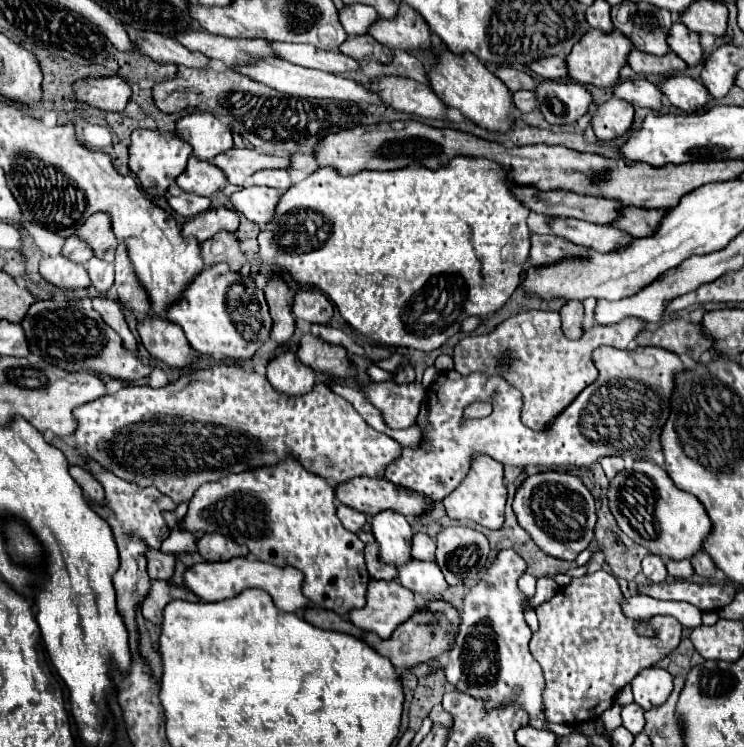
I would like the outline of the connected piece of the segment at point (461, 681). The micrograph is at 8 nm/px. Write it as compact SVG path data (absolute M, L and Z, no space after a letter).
M501 549L497 559L487 567L481 581L469 589L463 599L461 631L457 635L455 647L449 651L445 675L457 691L473 697L487 697L489 707L501 703L521 705L529 713L529 725L543 729L547 723L541 711L543 673L527 647L531 629L523 619L523 611L525 605L535 609L537 605L551 599L557 593L557 583L543 577L537 581L535 595L527 599L517 587L517 579L525 573L525 569L525 561L513 549Z

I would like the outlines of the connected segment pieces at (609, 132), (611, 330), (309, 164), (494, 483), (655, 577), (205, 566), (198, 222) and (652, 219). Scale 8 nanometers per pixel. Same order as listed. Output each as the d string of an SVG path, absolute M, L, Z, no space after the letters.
M611 97L609 101L597 105L597 111L591 115L593 131L599 139L615 139L631 129L633 123L633 105Z
M525 311L505 323L493 333L463 337L453 351L455 371L469 375L471 371L483 371L485 375L501 375L513 387L523 393L521 421L531 429L547 429L549 421L557 417L573 399L597 379L597 369L591 361L591 353L599 345L629 347L637 333L643 329L639 319L623 319L617 325L593 325L581 339L571 341L561 331L559 313L553 311Z
M295 153L291 155L291 164L287 169L292 183L296 184L307 178L313 171L317 171L319 165L317 161L313 161L313 155L303 155L303 153Z
M473 455L473 463L469 467L469 473L461 481L461 485L445 497L443 505L451 519L461 523L479 523L487 529L501 529L505 521L505 501L507 501L507 489L503 485L503 465L493 461L491 457Z
M647 555L643 559L643 573L651 583L663 583L667 581L667 569L661 557L657 555Z
M233 557L229 561L219 561L219 563L197 563L185 571L187 587L203 601L231 599L231 597L237 597L243 589L257 587L257 589L267 591L273 597L273 603L281 611L289 611L289 613L297 613L309 607L309 599L301 593L303 579L305 577L291 565L277 567L273 563L265 563L265 561L257 561L249 557Z
M211 207L205 213L189 219L183 225L183 235L193 235L201 243L213 237L219 231L231 231L235 233L239 227L239 213L227 207Z
M623 207L619 219L613 223L617 229L627 231L633 237L651 237L661 225L667 209L643 209L643 207Z

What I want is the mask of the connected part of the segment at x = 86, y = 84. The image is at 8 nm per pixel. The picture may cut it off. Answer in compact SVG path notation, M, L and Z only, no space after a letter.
M121 77L83 79L73 85L77 99L103 111L123 111L131 99L131 87Z

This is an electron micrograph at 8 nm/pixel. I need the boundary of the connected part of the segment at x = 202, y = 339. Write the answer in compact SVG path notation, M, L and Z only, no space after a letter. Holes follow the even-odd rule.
M223 263L205 265L189 283L189 289L185 289L185 297L181 297L165 317L185 331L195 351L213 355L215 359L249 359L271 333L271 317L263 291L255 287L253 279L243 279ZM233 283L241 283L241 297L231 297Z

